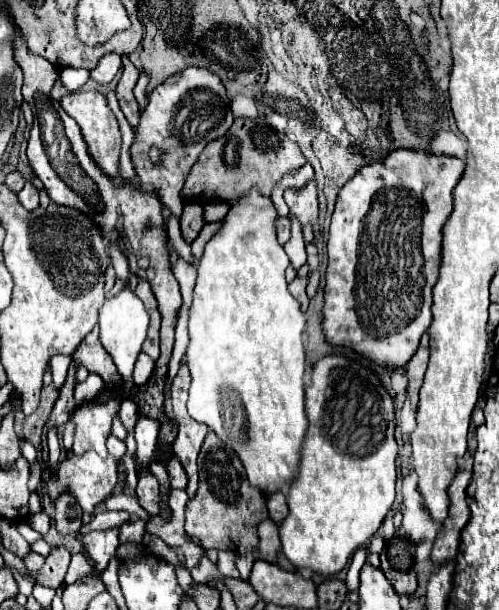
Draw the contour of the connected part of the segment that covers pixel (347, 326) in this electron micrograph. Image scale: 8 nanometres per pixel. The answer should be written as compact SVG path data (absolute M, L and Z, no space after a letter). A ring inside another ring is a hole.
M394 149L382 161L360 167L340 189L328 235L322 309L326 343L350 347L386 369L408 365L432 321L430 305L442 259L442 227L452 213L452 189L462 171L464 161L458 157L424 157L420 151ZM414 159L420 163L416 165Z

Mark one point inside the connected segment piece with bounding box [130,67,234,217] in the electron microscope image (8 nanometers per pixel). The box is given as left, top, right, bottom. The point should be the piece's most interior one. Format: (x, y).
(197, 93)

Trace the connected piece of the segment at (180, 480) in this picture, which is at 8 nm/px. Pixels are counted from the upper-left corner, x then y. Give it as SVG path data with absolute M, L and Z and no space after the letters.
M172 455L170 461L166 463L166 471L168 471L168 477L170 477L170 487L172 489L186 489L188 477L186 477L186 471L182 469L176 455Z

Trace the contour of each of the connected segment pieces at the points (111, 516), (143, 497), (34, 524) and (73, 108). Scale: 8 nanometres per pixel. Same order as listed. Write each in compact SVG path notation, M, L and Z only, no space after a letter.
M100 511L94 515L94 519L88 525L82 525L80 533L90 533L90 531L104 531L112 527L120 527L122 523L130 521L130 513L126 511Z
M142 471L140 479L138 479L138 487L136 487L136 497L138 503L150 513L150 515L160 515L162 507L162 495L160 495L160 485L154 479L154 475L150 471Z
M42 511L42 513L34 515L34 517L30 517L30 519L28 519L28 525L30 525L32 529L36 529L40 535L46 535L46 533L48 533L48 527L50 527L50 519L48 519L48 515Z
M78 91L78 93L64 95L60 99L60 105L80 125L82 135L84 135L84 139L88 143L88 149L90 149L90 155L94 157L94 161L110 175L112 181L118 181L116 171L118 171L122 137L120 137L120 129L118 129L118 119L112 113L112 109L108 107L106 97L102 93L98 93L98 91Z

